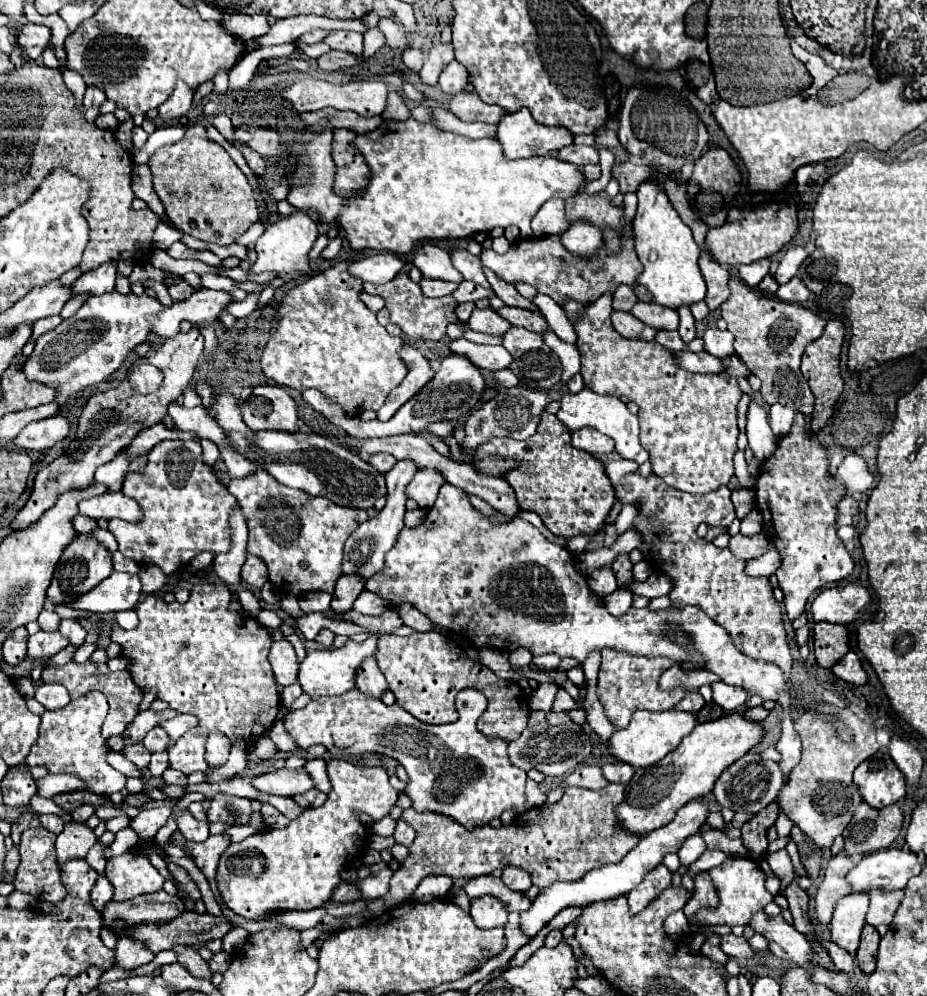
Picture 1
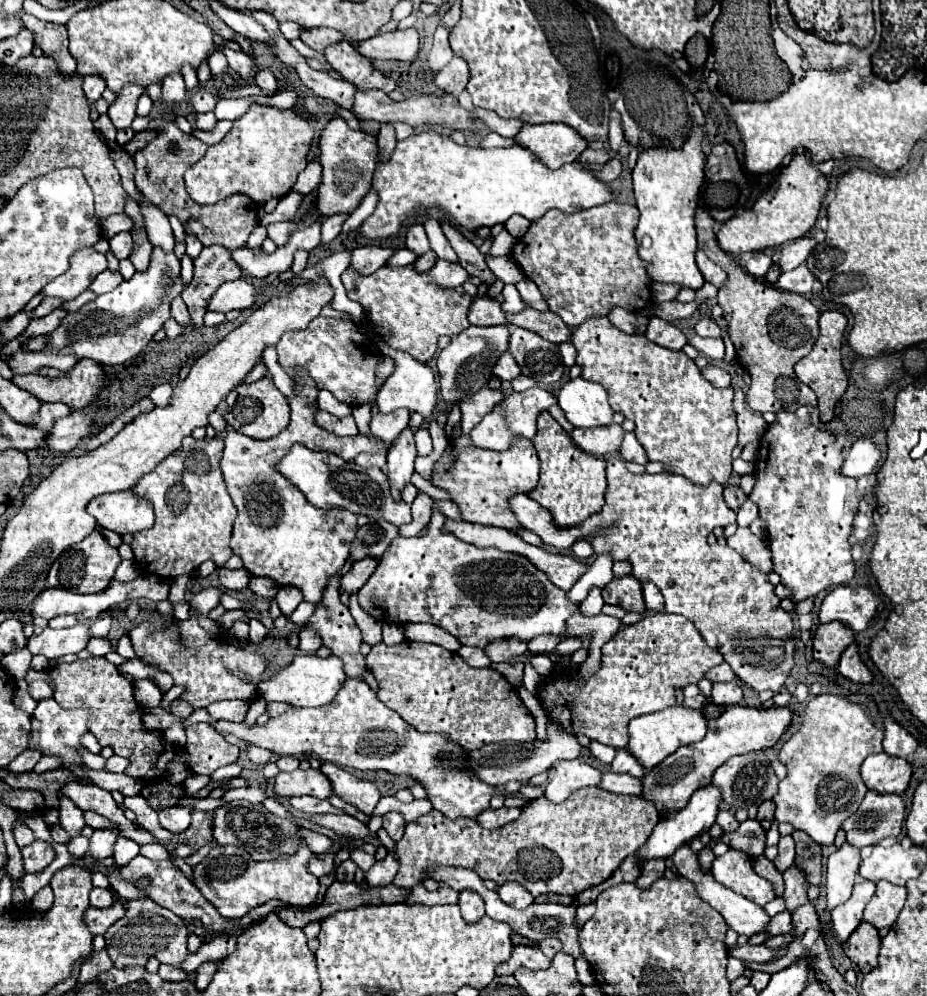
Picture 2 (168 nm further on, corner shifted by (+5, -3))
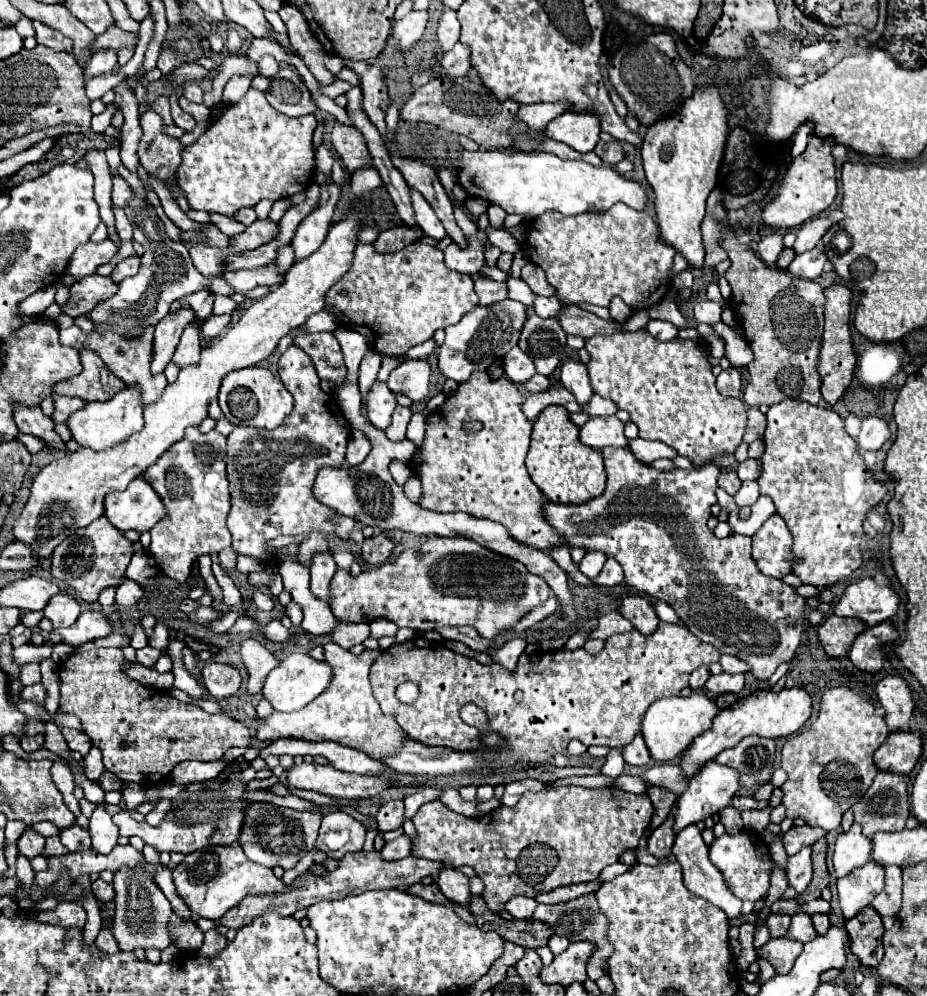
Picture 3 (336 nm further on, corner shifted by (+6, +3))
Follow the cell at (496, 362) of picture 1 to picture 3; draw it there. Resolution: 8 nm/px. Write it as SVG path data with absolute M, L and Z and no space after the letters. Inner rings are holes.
M512 347L504 357L504 371L514 383L522 385L536 373L536 367L534 361L520 347Z

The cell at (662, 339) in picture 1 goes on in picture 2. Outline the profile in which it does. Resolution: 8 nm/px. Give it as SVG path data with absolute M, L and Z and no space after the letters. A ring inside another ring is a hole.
M659 317L649 319L647 323L647 331L645 337L665 349L673 349L673 351L681 351L687 345L687 337L669 321L663 321Z

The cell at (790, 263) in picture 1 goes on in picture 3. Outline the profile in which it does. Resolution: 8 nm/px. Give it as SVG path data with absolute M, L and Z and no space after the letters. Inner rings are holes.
M814 217L814 219L808 219L800 225L798 229L798 237L796 237L796 243L794 243L794 251L800 255L808 249L814 249L816 243L824 237L824 233L832 227L832 219L830 217Z

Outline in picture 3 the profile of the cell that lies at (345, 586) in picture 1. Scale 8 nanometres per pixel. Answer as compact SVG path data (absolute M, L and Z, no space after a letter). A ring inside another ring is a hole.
M374 533L364 541L362 559L366 565L382 565L394 551L394 541L388 539L384 533Z

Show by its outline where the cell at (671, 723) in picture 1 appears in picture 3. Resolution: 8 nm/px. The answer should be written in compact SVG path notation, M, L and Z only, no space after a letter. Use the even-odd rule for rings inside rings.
M692 691L690 697L670 697L656 701L644 715L642 721L642 735L650 749L654 761L674 761L680 753L684 753L692 741L712 727L712 719L718 715L716 701L710 699L702 691Z

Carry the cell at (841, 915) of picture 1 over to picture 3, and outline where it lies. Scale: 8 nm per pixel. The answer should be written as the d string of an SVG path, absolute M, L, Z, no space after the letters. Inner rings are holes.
M876 861L854 869L846 877L838 879L838 899L846 919L852 919L884 889L884 867Z

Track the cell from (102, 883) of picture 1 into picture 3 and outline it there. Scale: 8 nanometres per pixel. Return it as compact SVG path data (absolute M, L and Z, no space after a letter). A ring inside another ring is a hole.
M102 879L92 883L92 893L98 901L104 901L104 903L110 903L114 899L114 887L110 883L104 883Z

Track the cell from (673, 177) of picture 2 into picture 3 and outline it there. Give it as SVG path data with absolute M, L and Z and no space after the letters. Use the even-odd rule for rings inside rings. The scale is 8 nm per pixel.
M716 83L696 85L676 115L648 127L642 145L646 179L656 195L656 213L662 239L682 253L690 265L704 265L704 243L700 223L706 213L706 199L718 181L718 167L728 139L728 109Z

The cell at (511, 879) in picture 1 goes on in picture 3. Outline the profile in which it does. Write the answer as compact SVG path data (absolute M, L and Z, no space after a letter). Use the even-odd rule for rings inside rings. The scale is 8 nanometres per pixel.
M512 897L512 901L508 901L506 911L518 919L518 921L532 921L536 909L536 901L530 897Z

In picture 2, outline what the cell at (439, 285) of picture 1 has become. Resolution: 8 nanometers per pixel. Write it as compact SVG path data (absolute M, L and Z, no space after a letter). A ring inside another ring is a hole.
M441 259L433 265L433 269L429 269L429 277L441 289L455 289L455 287L459 287L461 283L465 283L469 279L467 271L461 265L445 263Z

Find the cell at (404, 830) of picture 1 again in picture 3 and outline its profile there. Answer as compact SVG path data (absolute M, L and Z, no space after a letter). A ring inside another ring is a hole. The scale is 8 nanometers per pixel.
M388 801L382 803L378 815L376 815L380 831L392 831L398 829L404 823L404 803L402 801Z

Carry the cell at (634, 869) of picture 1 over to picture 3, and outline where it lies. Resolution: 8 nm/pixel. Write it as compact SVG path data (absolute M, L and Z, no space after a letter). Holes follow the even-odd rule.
M708 761L700 769L700 773L696 773L690 779L690 785L688 785L686 793L680 795L680 799L678 799L678 813L676 813L676 821L674 821L674 833L680 833L684 827L688 827L692 823L698 823L698 821L704 821L706 817L712 817L714 813L728 807L738 789L740 789L740 773L736 769L724 767L716 761Z

